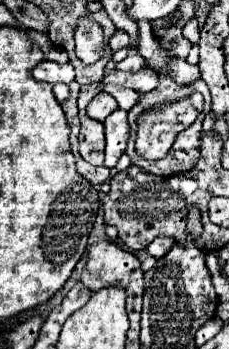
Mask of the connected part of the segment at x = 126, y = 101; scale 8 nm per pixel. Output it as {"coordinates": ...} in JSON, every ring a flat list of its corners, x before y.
{"coordinates":[[106,83,106,87,98,87,98,91,106,91,106,93,110,93,112,97,116,97,120,109,124,109,124,111,130,111,130,109,134,107,134,103,138,103,138,99,140,99,140,93,130,91,130,89,126,89,126,87,110,85,110,83]]}

